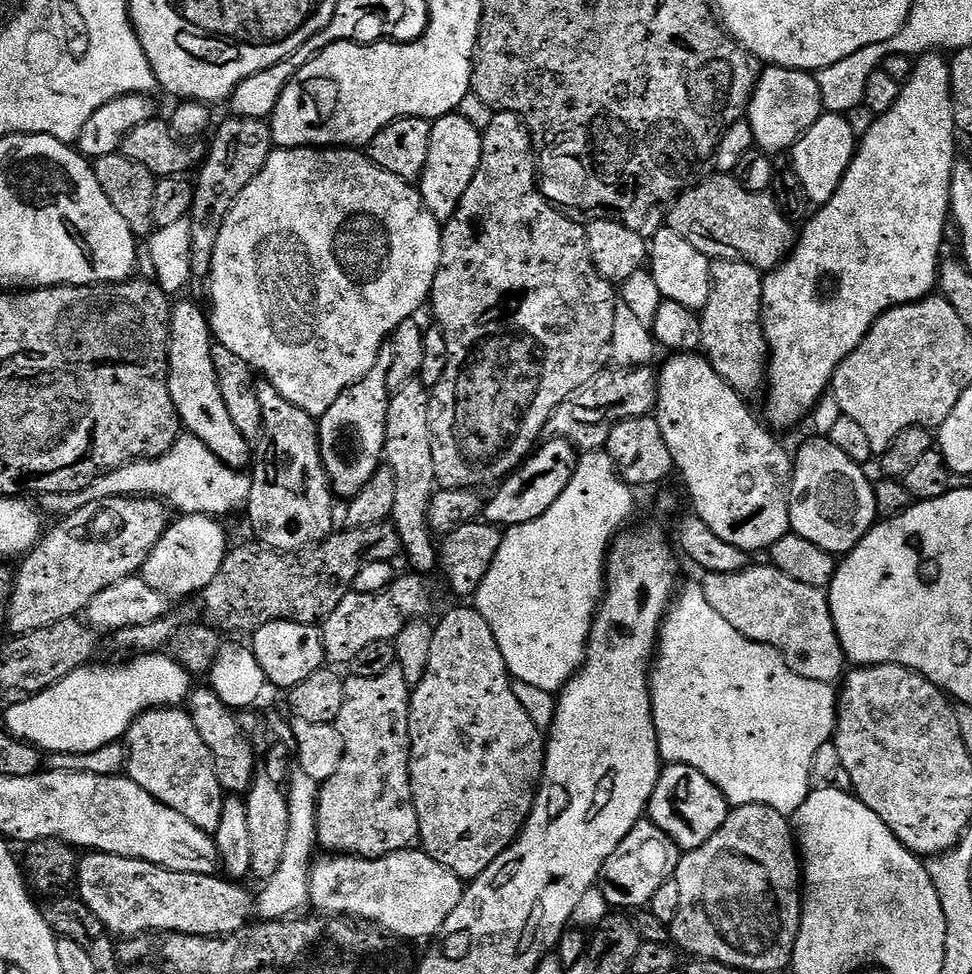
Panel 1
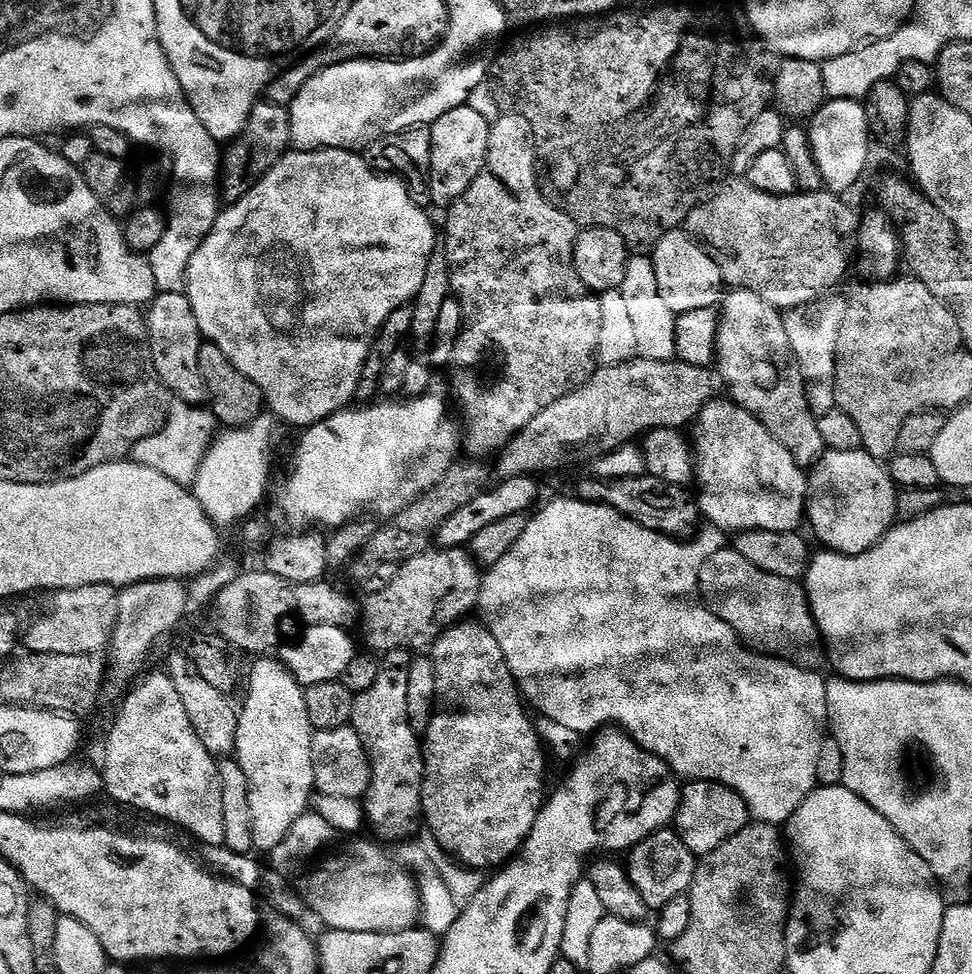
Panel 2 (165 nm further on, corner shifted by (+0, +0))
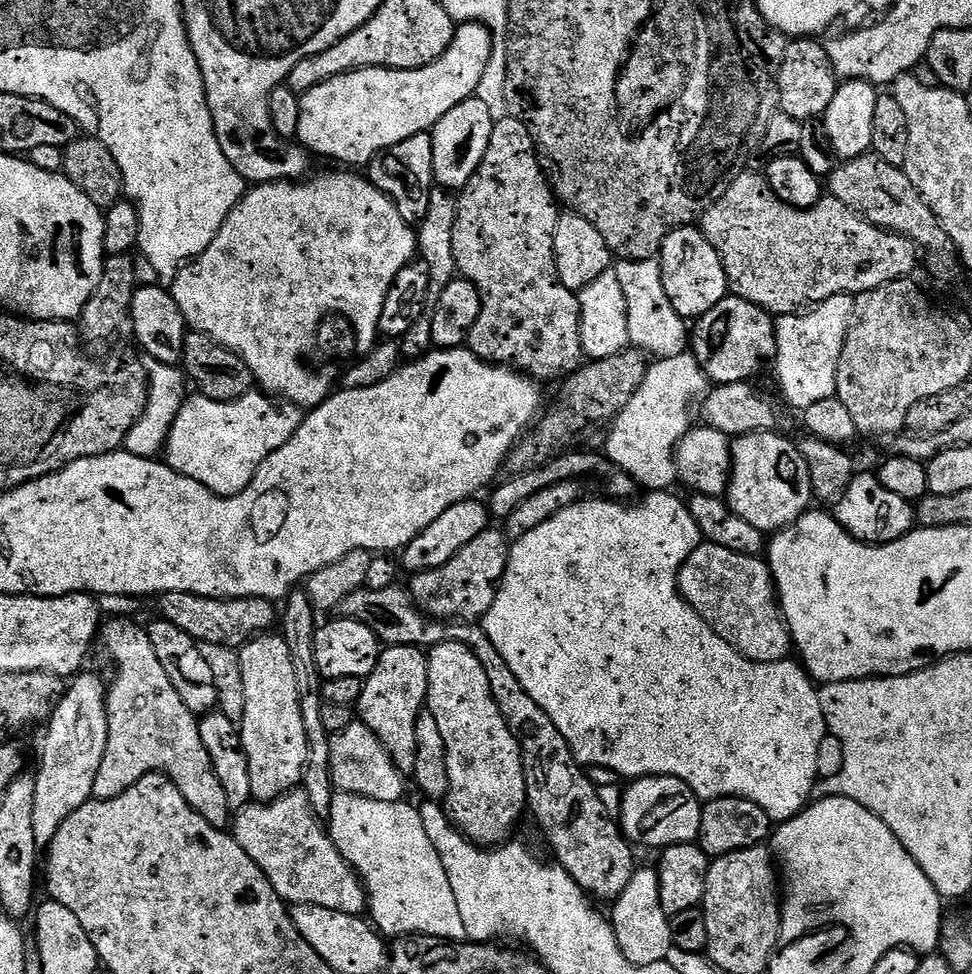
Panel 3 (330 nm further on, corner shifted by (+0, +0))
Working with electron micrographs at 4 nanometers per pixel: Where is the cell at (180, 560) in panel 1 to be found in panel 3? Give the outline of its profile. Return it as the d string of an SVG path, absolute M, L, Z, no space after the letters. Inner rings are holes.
M84 670L67 685L64 697L46 722L44 745L40 748L40 769L35 769L36 785L34 786L34 838L37 847L46 848L58 834L62 822L74 814L89 800L93 799L94 778L98 778L98 766L106 754L108 737L108 694L106 680L94 673Z

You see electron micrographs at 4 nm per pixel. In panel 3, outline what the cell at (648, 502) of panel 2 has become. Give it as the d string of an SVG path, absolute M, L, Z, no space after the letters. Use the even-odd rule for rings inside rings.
M569 450L565 452L564 455L557 456L555 460L551 460L546 466L542 466L538 470L530 470L530 474L518 474L517 476L508 476L501 479L491 489L491 492L493 491L492 497L487 497L486 503L489 513L495 519L497 516L500 522L507 521L508 516L514 514L514 510L518 510L518 506L522 506L522 502L527 502L530 499L530 494L538 494L538 490L546 490L546 486L554 486L558 482L566 482L567 480L583 481L585 479L584 476L597 476L604 483L607 490L605 493L618 502L624 502L635 497L633 495L638 492L638 485L633 482L633 479L628 474L611 464L607 456L599 451L596 451L597 453L576 451Z

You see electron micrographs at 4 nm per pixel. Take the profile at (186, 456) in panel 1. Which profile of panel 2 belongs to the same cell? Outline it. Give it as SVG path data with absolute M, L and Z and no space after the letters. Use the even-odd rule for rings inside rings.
M173 401L169 405L168 418L163 430L138 442L138 445L132 448L131 459L136 464L158 470L160 474L165 474L166 478L171 478L184 487L191 487L196 481L198 470L205 460L219 426L220 423L211 409L203 405Z

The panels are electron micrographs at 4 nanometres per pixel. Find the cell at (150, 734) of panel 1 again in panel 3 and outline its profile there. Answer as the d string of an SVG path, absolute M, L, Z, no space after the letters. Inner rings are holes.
M112 618L103 625L102 644L108 651L110 659L116 663L116 677L110 680L106 691L108 694L108 737L106 738L106 754L102 758L102 766L98 766L98 778L94 778L93 797L98 800L118 798L134 782L138 782L146 774L160 772L168 776L178 786L182 798L210 826L227 829L234 813L230 802L226 802L226 793L222 790L222 782L218 782L218 774L214 774L214 766L210 762L210 754L206 754L206 746L202 746L200 721L190 710L186 710L186 702L178 698L178 690L174 690L174 682L170 682L170 674L158 662L158 654L154 654L154 646L150 646L150 638L143 627L139 628L132 618Z

